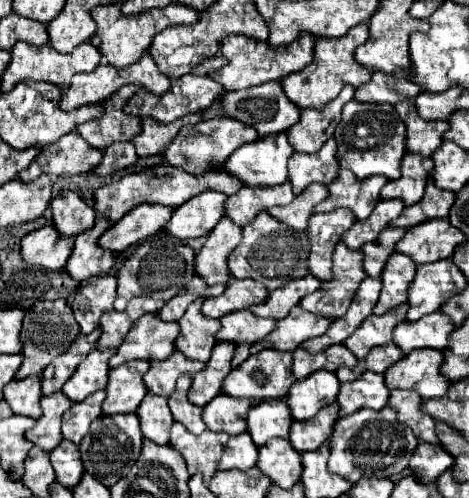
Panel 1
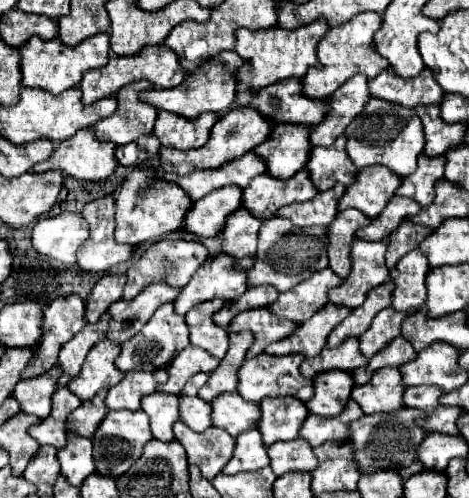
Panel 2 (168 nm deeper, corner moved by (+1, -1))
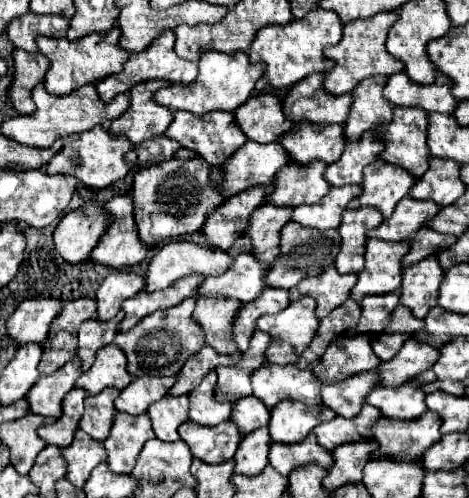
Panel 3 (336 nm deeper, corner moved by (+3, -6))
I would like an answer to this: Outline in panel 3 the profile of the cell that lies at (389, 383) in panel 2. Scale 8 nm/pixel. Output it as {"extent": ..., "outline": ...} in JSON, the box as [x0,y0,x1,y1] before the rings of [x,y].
{"extent":[366,380,428,420],"outline":[[[408,380],[400,386],[376,386],[366,396],[366,402],[376,406],[384,418],[412,420],[428,410],[424,396],[426,394],[420,390],[418,380]]]}

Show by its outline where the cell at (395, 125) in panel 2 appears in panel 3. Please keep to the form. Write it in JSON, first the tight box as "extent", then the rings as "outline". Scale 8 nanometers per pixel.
{"extent":[376,106,430,178],"outline":[[[394,106],[392,120],[376,128],[376,136],[384,144],[384,150],[378,154],[378,158],[404,168],[414,178],[420,178],[428,170],[428,158],[430,158],[430,152],[426,146],[426,124],[428,124],[428,112],[424,112],[422,108]]]}

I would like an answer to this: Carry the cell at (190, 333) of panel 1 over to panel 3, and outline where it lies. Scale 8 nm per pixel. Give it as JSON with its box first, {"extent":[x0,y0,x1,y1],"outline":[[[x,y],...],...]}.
{"extent":[192,296,240,354],"outline":[[[200,296],[196,300],[196,310],[192,314],[194,322],[204,330],[206,344],[220,354],[234,354],[238,348],[230,340],[232,320],[240,308],[240,300]]]}

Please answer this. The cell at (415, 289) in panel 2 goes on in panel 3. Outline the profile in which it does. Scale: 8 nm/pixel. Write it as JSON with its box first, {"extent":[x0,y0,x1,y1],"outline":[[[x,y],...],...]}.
{"extent":[400,256,444,318],"outline":[[[426,256],[424,260],[402,270],[402,288],[400,288],[400,304],[410,308],[416,318],[424,318],[430,308],[436,306],[436,292],[444,270],[436,264],[434,256]]]}

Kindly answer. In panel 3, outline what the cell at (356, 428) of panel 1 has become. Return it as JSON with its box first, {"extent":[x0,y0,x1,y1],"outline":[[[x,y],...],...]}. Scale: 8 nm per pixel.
{"extent":[370,412,440,464],"outline":[[[426,412],[424,416],[416,420],[376,420],[372,426],[372,440],[376,440],[380,446],[376,452],[370,454],[370,460],[388,458],[392,462],[406,462],[406,464],[418,464],[424,456],[424,452],[440,440],[440,416],[436,412]]]}

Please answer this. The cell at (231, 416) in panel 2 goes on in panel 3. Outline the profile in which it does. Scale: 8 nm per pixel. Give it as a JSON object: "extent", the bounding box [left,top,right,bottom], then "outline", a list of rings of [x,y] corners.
{"extent":[230,396,270,436],"outline":[[[244,396],[236,402],[232,402],[230,420],[238,426],[240,434],[246,436],[252,430],[268,424],[268,412],[270,410],[264,408],[264,404],[260,404],[260,400],[256,400],[256,396]]]}

